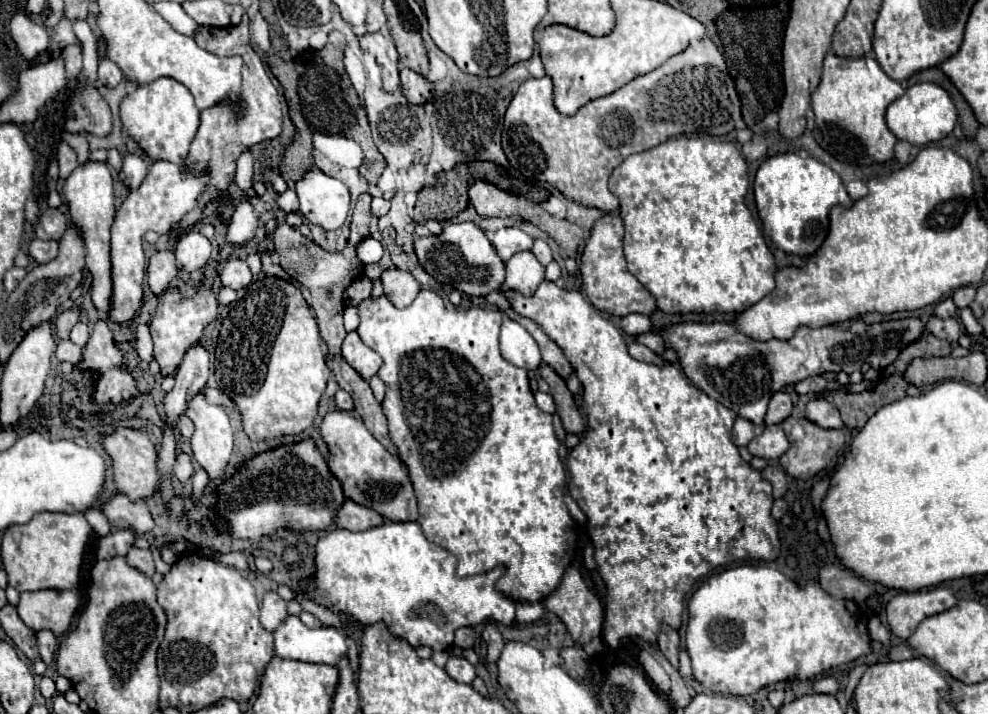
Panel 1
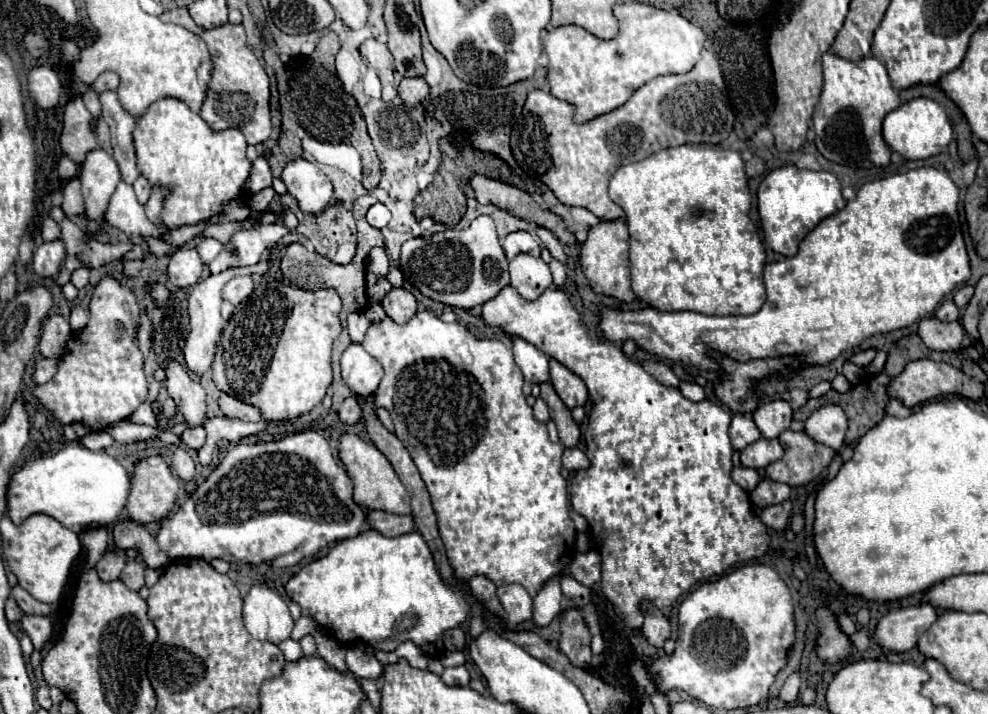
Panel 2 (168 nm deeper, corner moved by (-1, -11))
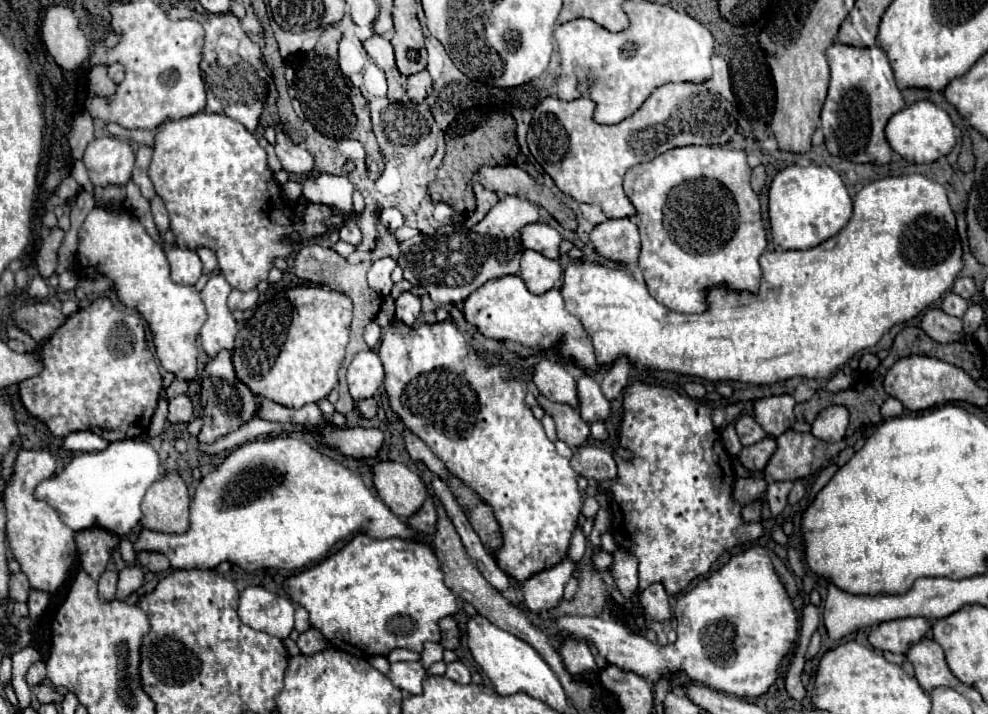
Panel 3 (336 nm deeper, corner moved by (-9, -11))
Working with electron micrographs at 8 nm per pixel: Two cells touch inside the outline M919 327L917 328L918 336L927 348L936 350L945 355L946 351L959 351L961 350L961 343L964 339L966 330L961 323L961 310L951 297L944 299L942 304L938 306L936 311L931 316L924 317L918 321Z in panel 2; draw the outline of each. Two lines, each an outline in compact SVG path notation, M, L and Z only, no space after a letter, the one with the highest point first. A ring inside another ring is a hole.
M951 297L944 299L942 304L938 306L933 315L943 322L951 322L961 320L961 310Z
M933 314L918 321L918 336L927 348L945 355L946 351L961 350L961 343L966 330L961 320L943 322Z

